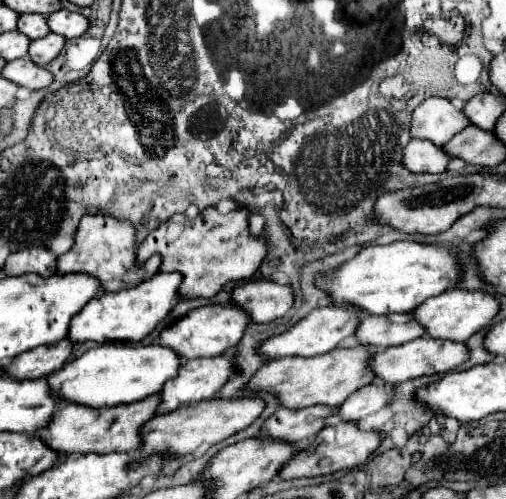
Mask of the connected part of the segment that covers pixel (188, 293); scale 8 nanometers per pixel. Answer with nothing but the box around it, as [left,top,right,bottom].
[136,207,266,301]

